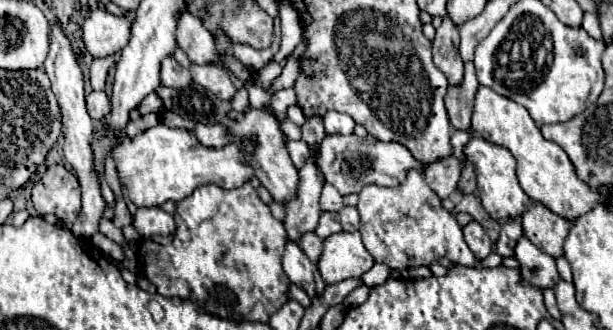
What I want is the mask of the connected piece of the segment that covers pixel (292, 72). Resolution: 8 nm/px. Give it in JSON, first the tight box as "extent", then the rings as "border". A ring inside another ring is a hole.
{"extent":[267,60,299,94],"border":[[[287,60],[287,64],[281,68],[281,74],[271,82],[271,86],[269,86],[267,92],[275,94],[279,90],[293,88],[297,76],[299,76],[299,60]]]}

